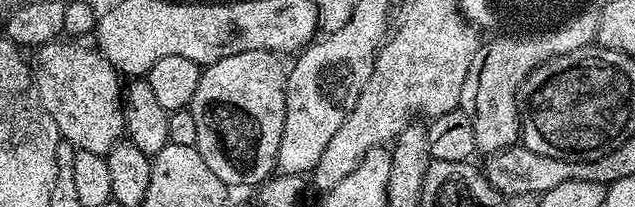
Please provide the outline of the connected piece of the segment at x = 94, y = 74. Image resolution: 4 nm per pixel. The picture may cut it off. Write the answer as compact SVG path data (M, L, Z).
M63 38L52 40L49 44L38 45L36 52L39 53L36 54L35 60L33 59L35 85L41 94L41 102L45 102L45 110L49 110L49 114L53 114L53 122L57 122L62 139L70 140L76 149L100 154L106 154L118 140L124 139L123 97L125 92L121 84L119 88L121 76L103 57L102 52L95 48L86 48L77 42L68 42Z

